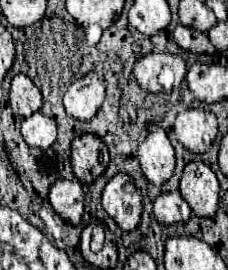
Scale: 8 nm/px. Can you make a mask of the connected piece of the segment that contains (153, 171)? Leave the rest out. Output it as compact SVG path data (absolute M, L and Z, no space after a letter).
M155 123L149 125L147 139L139 145L139 163L145 179L157 187L171 179L175 169L175 151L167 133Z

